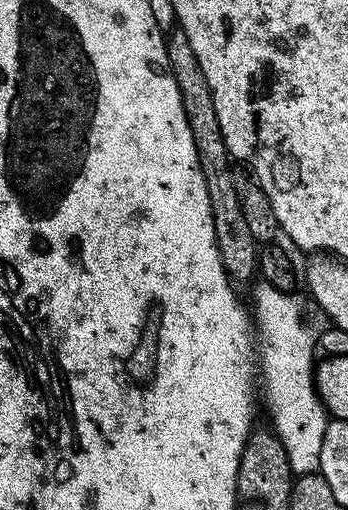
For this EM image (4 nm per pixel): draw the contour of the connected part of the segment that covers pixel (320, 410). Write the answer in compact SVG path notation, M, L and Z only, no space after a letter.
M261 283L259 285L260 289L256 292L256 324L260 327L260 348L264 353L260 356L260 372L264 375L264 400L268 403L268 412L272 416L277 416L275 427L279 429L278 435L281 440L284 441L284 446L288 450L288 461L290 462L290 468L293 475L300 476L303 474L312 474L317 471L320 467L320 438L322 433L326 430L328 421L330 419L325 407L320 402L320 396L316 393L314 387L314 359L312 360L312 355L318 352L318 332L317 329L312 329L310 325L304 321L304 308L295 299L297 298L291 292L283 292L278 290L274 286L269 284Z

